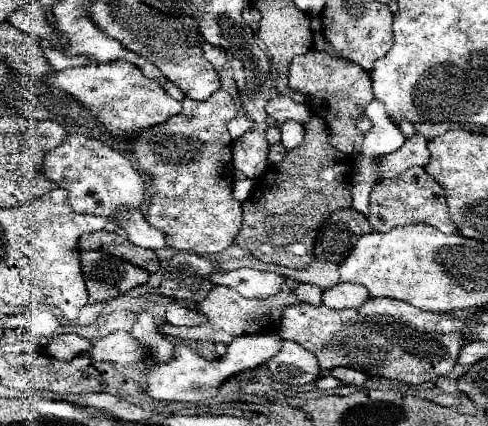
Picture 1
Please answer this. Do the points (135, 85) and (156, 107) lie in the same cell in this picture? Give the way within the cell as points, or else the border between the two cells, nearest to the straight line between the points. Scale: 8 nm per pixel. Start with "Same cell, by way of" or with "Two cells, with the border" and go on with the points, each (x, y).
Same cell, by way of (148, 94)

